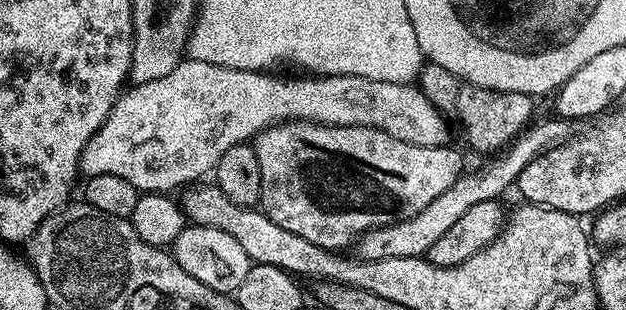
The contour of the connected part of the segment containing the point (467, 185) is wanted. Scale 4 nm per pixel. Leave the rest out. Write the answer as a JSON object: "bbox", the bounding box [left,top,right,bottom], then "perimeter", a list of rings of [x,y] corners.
{"bbox":[356,118,567,261],"perimeter":[[[547,118],[547,126],[539,128],[513,156],[507,147],[505,150],[509,156],[505,156],[505,160],[498,160],[493,156],[497,164],[493,163],[493,168],[489,168],[486,164],[468,171],[469,180],[462,175],[460,179],[455,181],[448,191],[435,198],[434,202],[428,204],[419,214],[415,214],[409,220],[400,220],[394,224],[385,225],[381,228],[364,233],[356,241],[357,252],[362,261],[382,260],[383,258],[411,258],[412,256],[424,257],[430,250],[434,242],[439,239],[444,231],[451,228],[452,223],[457,222],[471,208],[478,205],[479,202],[498,199],[499,194],[503,193],[508,187],[511,188],[524,170],[527,164],[546,148],[552,147],[556,143],[560,143],[567,135],[566,123],[559,118]]]}

